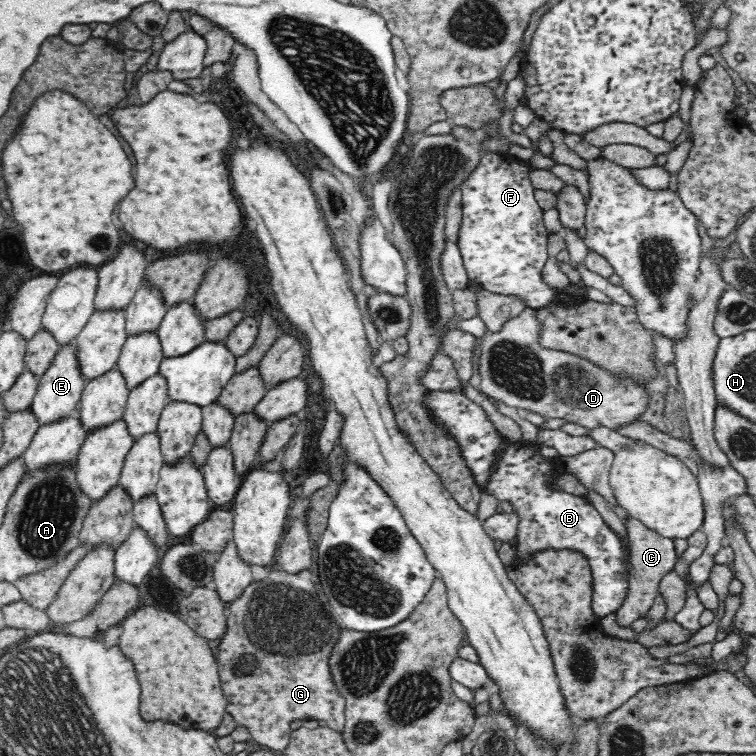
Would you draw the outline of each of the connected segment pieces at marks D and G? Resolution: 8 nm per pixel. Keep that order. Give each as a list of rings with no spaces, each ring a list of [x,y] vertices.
[[[526,307],[518,316],[506,320],[498,332],[480,333],[478,371],[480,390],[491,400],[514,404],[544,418],[564,419],[584,427],[588,433],[596,428],[620,432],[632,426],[649,408],[651,395],[645,384],[623,372],[611,372],[589,358],[544,348],[538,343],[540,321],[533,308]]]
[[[312,566],[312,570],[306,569],[296,574],[290,574],[282,569],[272,571],[263,580],[249,584],[236,600],[230,602],[230,606],[226,609],[227,629],[224,636],[221,636],[222,640],[220,646],[218,646],[218,654],[216,654],[218,666],[220,666],[221,687],[223,688],[223,693],[227,700],[225,712],[230,713],[239,726],[245,726],[249,730],[251,737],[254,738],[258,744],[264,747],[268,746],[268,748],[271,748],[273,751],[282,752],[288,746],[292,731],[290,729],[290,723],[294,722],[294,720],[324,720],[324,722],[326,722],[326,727],[330,727],[332,730],[338,732],[341,732],[342,728],[344,728],[344,699],[342,699],[338,691],[336,691],[330,674],[330,668],[328,668],[330,652],[332,652],[334,644],[336,644],[340,638],[342,627],[338,626],[338,624],[336,624],[336,619],[330,616],[328,600],[326,600],[324,592],[322,592],[323,586],[321,585],[321,580],[318,580],[318,571],[319,570],[316,570],[314,566]]]

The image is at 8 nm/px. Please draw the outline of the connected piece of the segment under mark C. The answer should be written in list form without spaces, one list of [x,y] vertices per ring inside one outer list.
[[[626,514],[624,521],[627,530],[627,549],[629,551],[629,581],[628,594],[622,602],[622,606],[617,610],[618,624],[623,626],[631,626],[634,620],[638,620],[640,616],[644,616],[652,608],[654,599],[660,594],[658,587],[660,581],[666,574],[674,569],[676,564],[676,550],[672,539],[664,538],[642,522],[638,522],[636,518]]]

